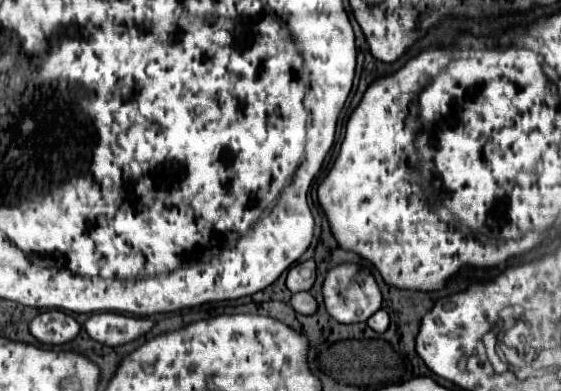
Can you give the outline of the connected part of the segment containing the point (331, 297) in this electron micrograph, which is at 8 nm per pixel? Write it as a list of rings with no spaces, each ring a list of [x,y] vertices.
[[[340,264],[332,268],[324,280],[322,294],[324,294],[326,310],[342,324],[366,322],[376,310],[380,310],[380,304],[382,304],[382,294],[378,290],[376,280],[372,278],[370,272],[366,272],[358,264]]]

